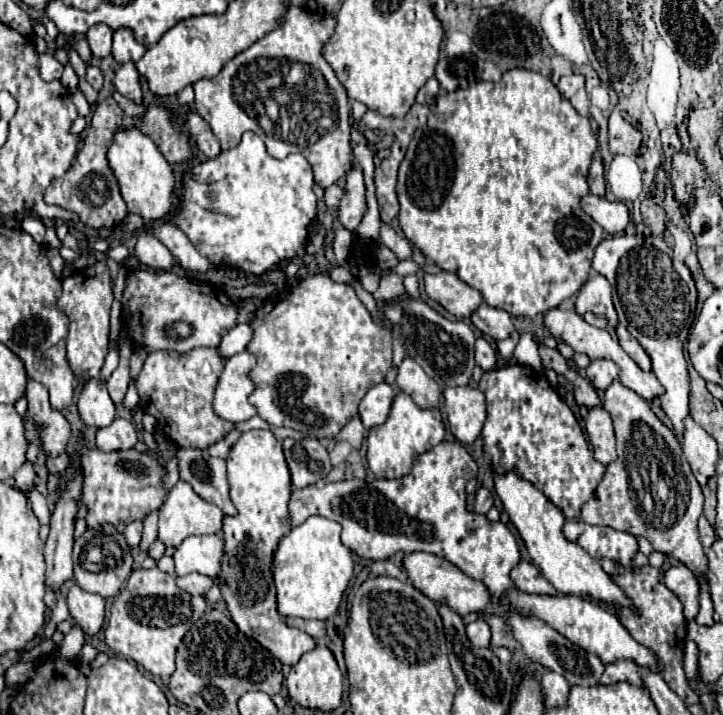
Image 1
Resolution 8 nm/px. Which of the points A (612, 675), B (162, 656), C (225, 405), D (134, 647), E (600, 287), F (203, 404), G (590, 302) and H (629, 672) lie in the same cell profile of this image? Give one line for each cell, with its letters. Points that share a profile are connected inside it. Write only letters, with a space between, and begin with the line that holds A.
A H
B D
C
E G
F

